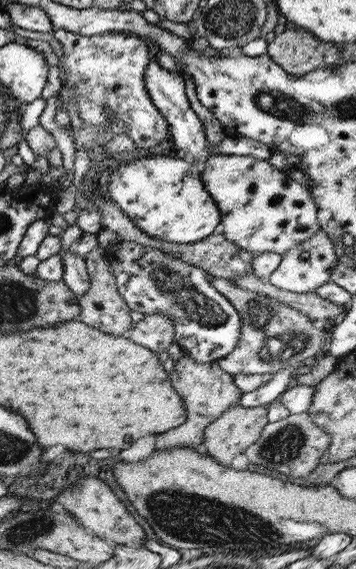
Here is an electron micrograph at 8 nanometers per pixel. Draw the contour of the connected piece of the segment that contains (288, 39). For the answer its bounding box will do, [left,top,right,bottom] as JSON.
[266,30,329,77]

